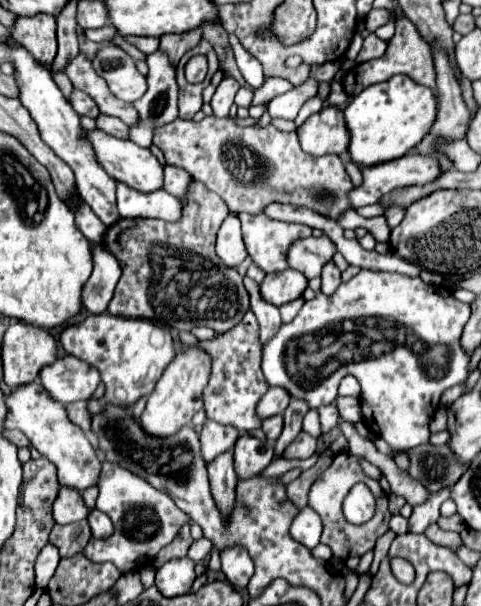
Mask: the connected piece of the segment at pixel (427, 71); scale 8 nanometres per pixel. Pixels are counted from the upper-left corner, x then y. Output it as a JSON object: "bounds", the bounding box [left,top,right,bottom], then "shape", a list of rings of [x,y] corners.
{"bounds":[343,18,439,98],"shape":[[[405,18],[397,20],[395,36],[389,40],[387,52],[381,58],[375,58],[375,60],[363,62],[363,64],[355,64],[355,68],[347,72],[347,76],[343,80],[343,86],[345,86],[345,92],[349,96],[355,96],[361,90],[365,90],[367,86],[377,84],[377,82],[385,82],[395,74],[405,74],[405,76],[413,78],[417,84],[431,88],[435,98],[439,98],[439,94],[435,92],[435,64],[433,64],[433,56],[431,56],[431,46],[421,38],[415,24],[411,20],[405,20]]]}

